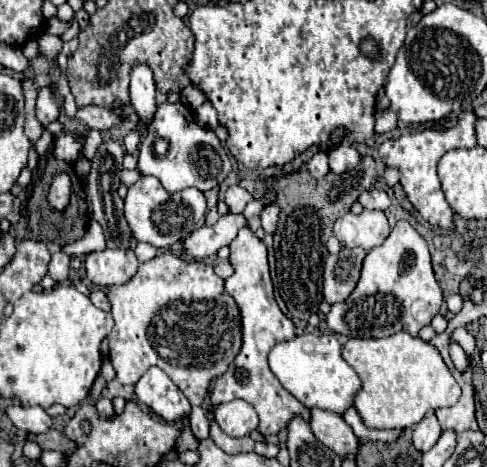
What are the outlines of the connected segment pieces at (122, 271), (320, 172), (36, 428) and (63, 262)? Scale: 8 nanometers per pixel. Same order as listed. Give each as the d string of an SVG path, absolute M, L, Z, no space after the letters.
M104 249L100 253L88 253L84 259L86 277L98 287L122 285L130 281L138 269L138 259L132 249Z
M318 151L318 153L306 163L306 167L308 167L308 171L312 173L312 177L316 177L316 179L324 177L324 175L330 171L330 169L328 169L328 157L326 157L326 153Z
M10 405L6 415L12 419L16 427L22 431L28 431L32 435L40 435L50 431L52 427L52 417L38 405L34 407L22 407L22 405Z
M54 251L50 267L48 267L48 275L56 283L62 283L62 281L68 279L68 269L70 269L70 257L66 253L62 253L62 251Z

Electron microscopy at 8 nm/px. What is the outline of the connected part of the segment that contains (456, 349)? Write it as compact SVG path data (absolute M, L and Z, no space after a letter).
M448 335L448 337L450 337L450 357L452 357L456 369L458 369L458 371L464 371L466 365L468 365L468 357L466 357L464 349L462 349L456 341L452 341L452 335Z

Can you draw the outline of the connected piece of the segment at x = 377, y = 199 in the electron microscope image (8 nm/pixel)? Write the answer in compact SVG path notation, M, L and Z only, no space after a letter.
M370 189L370 191L364 191L358 201L362 203L364 209L382 209L386 211L390 207L390 197L386 195L384 189Z

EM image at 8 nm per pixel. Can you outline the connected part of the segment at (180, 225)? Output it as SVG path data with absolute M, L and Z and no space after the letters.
M140 175L140 179L128 189L124 199L124 215L128 225L132 227L132 235L136 241L146 241L158 249L166 249L176 241L184 239L192 233L196 223L206 213L206 197L200 189L188 187L178 193L168 193L156 177Z

